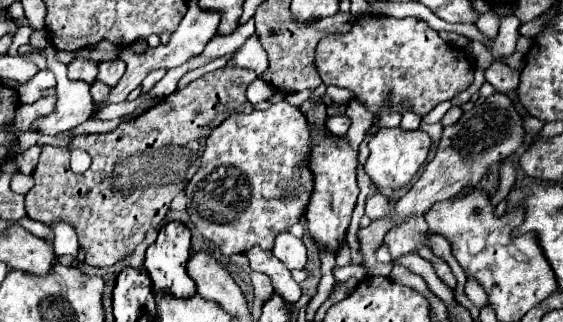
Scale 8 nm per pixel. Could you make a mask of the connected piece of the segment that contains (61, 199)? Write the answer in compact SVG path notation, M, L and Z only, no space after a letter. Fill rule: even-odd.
M220 68L190 82L186 88L172 92L166 96L166 100L160 100L138 118L122 122L112 132L74 136L70 146L42 146L38 166L32 172L34 188L26 194L26 214L42 224L52 224L58 220L70 222L78 232L88 264L116 264L136 250L148 230L162 224L172 198L186 186L168 184L168 180L164 180L164 172L152 180L150 172L150 180L146 176L144 182L132 184L128 192L116 192L116 188L112 188L112 170L116 170L116 164L120 164L120 160L128 160L132 152L140 152L140 146L144 152L156 152L156 148L164 148L164 144L180 144L180 148L188 148L192 156L202 156L208 134L230 114L254 112L254 106L246 98L246 90L252 80L256 80L252 70ZM72 148L86 150L92 156L92 164L84 174L74 174L70 170Z

